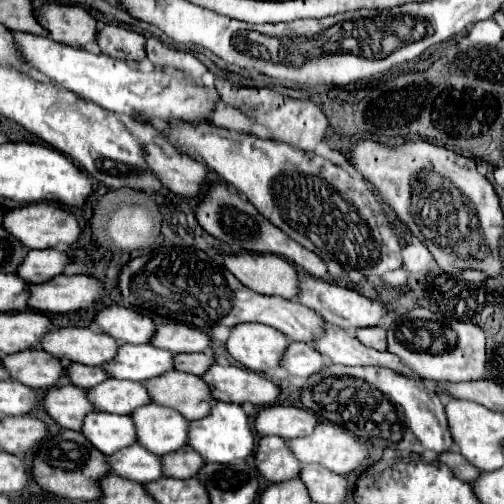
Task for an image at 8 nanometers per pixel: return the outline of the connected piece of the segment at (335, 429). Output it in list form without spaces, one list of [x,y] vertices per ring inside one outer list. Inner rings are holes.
[[[320,422],[312,436],[304,436],[304,438],[296,438],[296,440],[286,440],[290,452],[302,462],[302,464],[310,464],[316,462],[336,474],[350,474],[350,472],[360,472],[362,468],[368,466],[368,452],[360,448],[360,442],[352,436],[352,432],[344,432],[344,428],[330,424],[330,422]]]

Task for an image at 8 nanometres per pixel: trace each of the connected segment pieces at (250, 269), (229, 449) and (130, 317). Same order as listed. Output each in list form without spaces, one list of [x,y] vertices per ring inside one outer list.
[[[226,254],[222,262],[244,286],[266,296],[282,296],[296,300],[298,274],[290,262],[272,254]]]
[[[214,402],[210,414],[200,420],[192,420],[188,428],[188,446],[196,450],[206,462],[226,464],[232,460],[246,460],[252,454],[252,444],[252,422],[238,404]]]
[[[104,306],[94,314],[94,324],[110,334],[118,344],[148,344],[154,334],[154,322],[124,306]]]

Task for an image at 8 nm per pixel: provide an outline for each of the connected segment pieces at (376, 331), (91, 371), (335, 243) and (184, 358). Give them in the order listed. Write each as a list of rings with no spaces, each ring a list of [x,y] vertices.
[[[372,326],[372,328],[360,328],[356,332],[356,338],[368,346],[368,348],[376,348],[380,352],[386,350],[386,330],[380,326]]]
[[[68,364],[66,374],[68,374],[70,384],[74,384],[78,388],[84,388],[84,390],[88,390],[88,388],[92,388],[92,386],[96,386],[102,380],[108,378],[108,374],[102,368],[84,366],[84,364]]]
[[[170,122],[168,130],[160,132],[194,152],[210,170],[220,174],[238,192],[246,194],[264,218],[320,258],[340,262],[346,272],[358,270],[364,276],[382,276],[402,266],[402,240],[396,236],[364,180],[354,180],[346,170],[322,156],[208,122]]]
[[[200,352],[200,354],[176,354],[174,356],[174,370],[196,374],[196,376],[202,376],[212,364],[214,364],[214,358],[210,354],[204,354],[204,352]]]

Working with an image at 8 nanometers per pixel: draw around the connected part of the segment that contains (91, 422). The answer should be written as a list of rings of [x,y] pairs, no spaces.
[[[90,412],[84,418],[82,434],[102,454],[112,454],[136,442],[136,432],[130,416],[108,414],[108,412]]]

